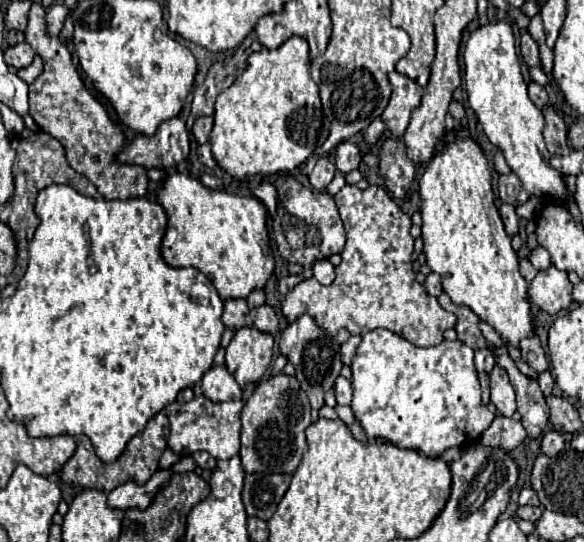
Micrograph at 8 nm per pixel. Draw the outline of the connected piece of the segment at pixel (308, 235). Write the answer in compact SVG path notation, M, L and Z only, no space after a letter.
M280 176L276 182L278 206L272 218L272 232L278 244L278 252L288 262L298 262L304 268L310 268L314 262L324 260L332 254L340 254L344 248L344 228L338 216L334 198L324 190L304 188L292 176Z

